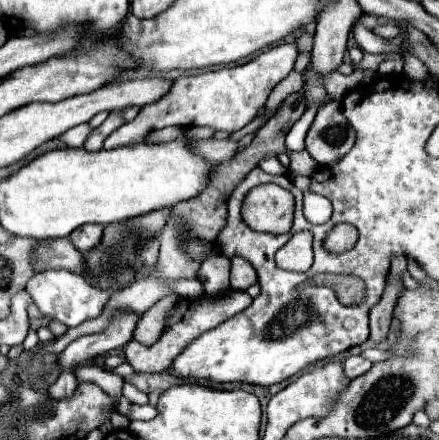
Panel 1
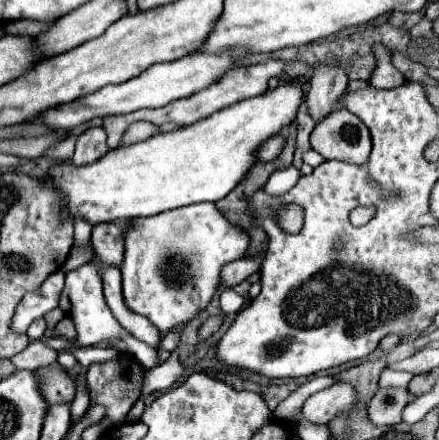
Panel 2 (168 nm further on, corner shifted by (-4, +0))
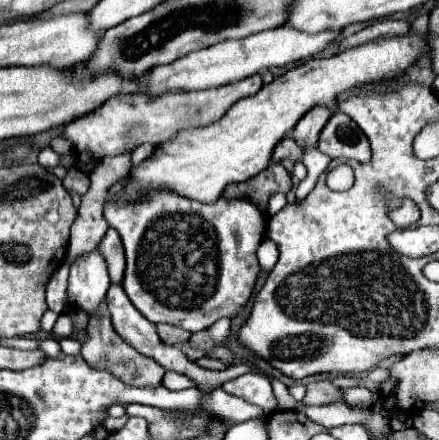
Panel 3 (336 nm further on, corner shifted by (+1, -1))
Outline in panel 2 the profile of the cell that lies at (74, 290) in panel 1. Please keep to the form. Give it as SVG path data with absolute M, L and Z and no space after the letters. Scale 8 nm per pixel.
M86 264L78 270L72 270L66 274L66 286L60 298L60 308L66 312L66 302L68 302L68 312L76 324L77 337L74 341L67 340L60 336L43 338L43 342L50 348L61 351L70 350L73 346L112 346L118 352L132 352L136 356L136 360L146 366L146 368L154 368L158 366L158 352L150 346L146 346L144 342L136 340L132 334L126 334L124 328L116 322L114 314L110 312L110 308L106 306L104 294L102 294L102 276L98 274L98 266L96 264Z

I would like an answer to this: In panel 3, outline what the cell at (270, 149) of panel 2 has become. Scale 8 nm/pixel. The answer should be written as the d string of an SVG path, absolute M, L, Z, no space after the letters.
M285 137L273 151L273 161L283 161L285 157L287 159L293 159L293 161L299 161L303 155L301 147L291 139L291 137Z

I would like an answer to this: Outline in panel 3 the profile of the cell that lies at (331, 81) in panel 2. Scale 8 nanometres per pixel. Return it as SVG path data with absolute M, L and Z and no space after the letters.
M325 105L313 107L295 125L295 129L293 129L295 139L301 141L307 147L315 147L317 145L317 139L319 139L319 133L325 127L325 123L329 121L331 115L333 115L333 109L331 107L325 107Z

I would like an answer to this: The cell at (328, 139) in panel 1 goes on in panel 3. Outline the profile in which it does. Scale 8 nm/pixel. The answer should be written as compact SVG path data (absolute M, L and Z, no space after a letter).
M341 111L333 113L327 125L323 127L317 149L329 155L331 159L343 157L343 159L355 159L359 163L367 163L371 159L369 139L363 135L357 123Z

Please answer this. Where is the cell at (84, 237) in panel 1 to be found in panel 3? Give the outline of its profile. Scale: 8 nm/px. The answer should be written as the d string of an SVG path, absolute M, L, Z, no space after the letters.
M107 229L105 237L99 243L99 253L107 261L111 283L121 283L123 271L125 271L125 255L123 255L121 237L117 235L115 229Z

